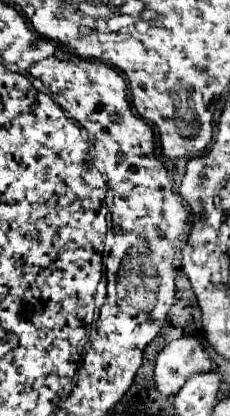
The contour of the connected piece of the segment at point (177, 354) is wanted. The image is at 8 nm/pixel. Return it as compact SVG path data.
M184 336L172 340L156 356L154 368L156 390L164 398L170 398L184 386L184 382L190 376L206 372L210 372L210 358L196 338Z

